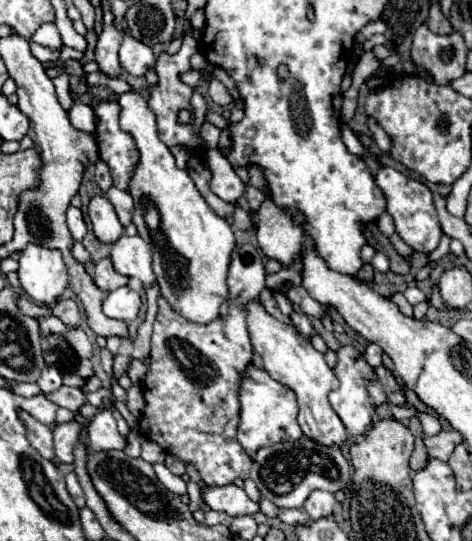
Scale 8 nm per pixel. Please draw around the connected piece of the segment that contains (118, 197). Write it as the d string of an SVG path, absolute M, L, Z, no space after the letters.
M111 187L109 191L105 191L105 197L113 203L121 225L127 227L131 223L131 219L133 219L133 199L131 199L131 195L127 191Z

